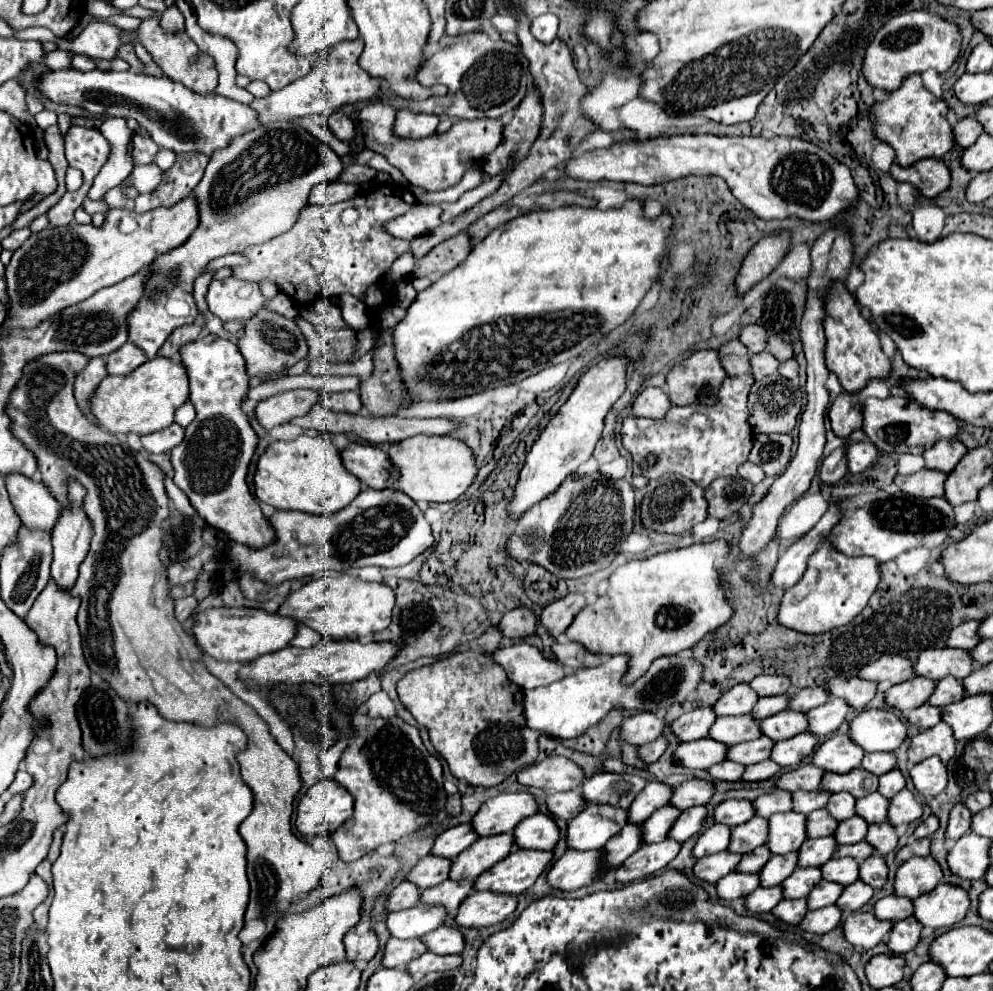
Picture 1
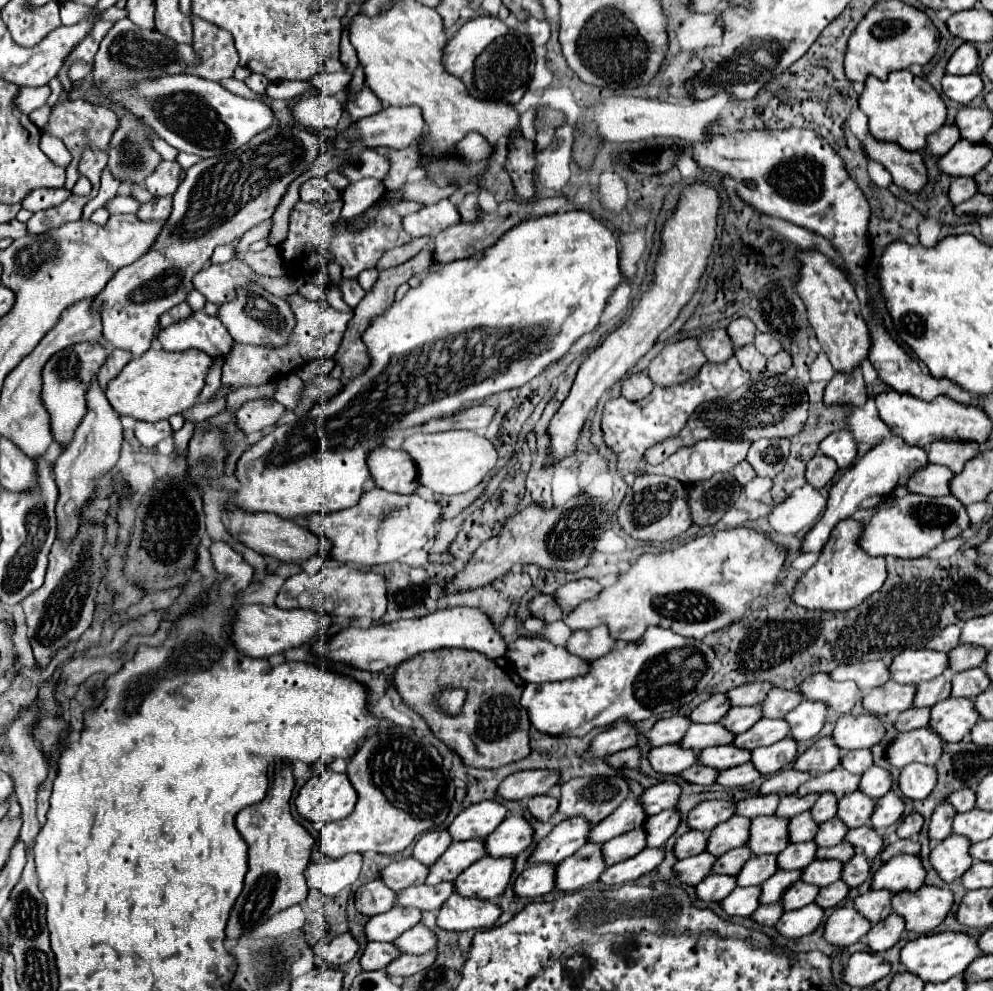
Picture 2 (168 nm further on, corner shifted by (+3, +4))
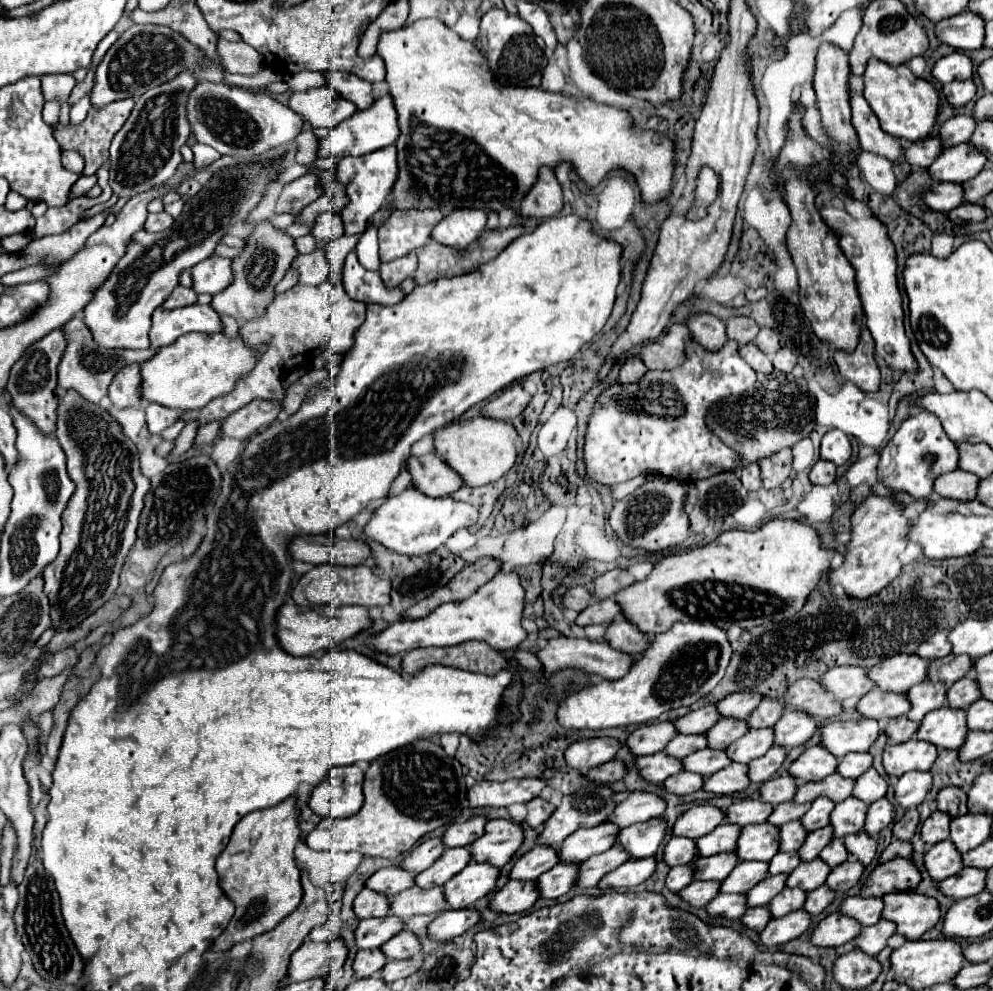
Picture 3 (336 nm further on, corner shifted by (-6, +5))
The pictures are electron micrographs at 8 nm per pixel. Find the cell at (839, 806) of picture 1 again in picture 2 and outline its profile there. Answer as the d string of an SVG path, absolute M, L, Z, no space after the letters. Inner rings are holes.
M825 792L817 798L817 802L813 804L813 808L809 812L817 824L823 824L837 814L837 798L831 796L829 792Z

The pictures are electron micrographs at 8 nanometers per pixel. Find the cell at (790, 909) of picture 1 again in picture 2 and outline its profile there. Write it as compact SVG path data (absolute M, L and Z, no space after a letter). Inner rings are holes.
M765 904L765 906L759 906L757 912L753 912L749 918L763 926L775 926L777 920L781 918L781 914L783 914L781 904Z

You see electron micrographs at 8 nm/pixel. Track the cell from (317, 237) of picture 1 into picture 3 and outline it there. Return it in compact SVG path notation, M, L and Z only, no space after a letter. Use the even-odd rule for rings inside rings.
M440 207L396 209L378 230L380 261L388 263L412 249L420 249L430 237L432 223L438 219L442 219Z

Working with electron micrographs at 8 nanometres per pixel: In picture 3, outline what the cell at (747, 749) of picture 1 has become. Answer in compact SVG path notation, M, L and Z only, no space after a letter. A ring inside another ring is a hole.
M702 749L696 751L692 755L688 755L686 759L682 759L684 769L692 771L692 773L700 773L704 777L714 775L714 771L720 771L724 767L730 765L730 757L726 755L726 751L716 751L716 749Z

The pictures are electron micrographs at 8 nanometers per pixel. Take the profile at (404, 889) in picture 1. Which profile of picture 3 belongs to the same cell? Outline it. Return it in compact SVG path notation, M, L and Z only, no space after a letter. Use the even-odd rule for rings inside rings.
M364 887L358 897L354 899L354 913L360 919L368 917L386 917L390 911L390 899L384 893L378 893L374 889Z

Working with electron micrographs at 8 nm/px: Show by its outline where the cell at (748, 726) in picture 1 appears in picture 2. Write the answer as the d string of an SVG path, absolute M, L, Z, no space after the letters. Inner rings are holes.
M719 722L717 724L691 724L689 732L681 738L681 748L693 748L703 750L707 746L719 746L719 744L731 744L733 734L727 732Z

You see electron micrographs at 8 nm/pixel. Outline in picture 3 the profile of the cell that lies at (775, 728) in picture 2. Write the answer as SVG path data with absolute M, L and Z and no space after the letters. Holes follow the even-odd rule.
M750 729L742 739L734 741L726 753L732 761L750 763L756 757L762 757L774 745L774 731L770 729Z

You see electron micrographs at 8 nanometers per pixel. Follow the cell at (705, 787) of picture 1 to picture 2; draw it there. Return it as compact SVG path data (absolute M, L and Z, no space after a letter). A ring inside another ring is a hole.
M659 782L643 790L639 800L641 800L645 814L653 816L653 814L659 814L661 810L675 808L679 794L681 794L681 788L675 782Z

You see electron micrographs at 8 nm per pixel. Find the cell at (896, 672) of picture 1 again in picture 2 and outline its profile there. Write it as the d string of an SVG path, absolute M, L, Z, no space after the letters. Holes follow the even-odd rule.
M883 660L875 662L859 662L859 664L843 664L829 672L831 680L853 680L861 690L883 686L889 680L889 670Z

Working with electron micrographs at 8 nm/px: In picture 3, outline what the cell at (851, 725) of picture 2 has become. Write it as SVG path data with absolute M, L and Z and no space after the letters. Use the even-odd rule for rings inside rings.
M874 719L834 721L822 727L822 745L842 759L850 751L868 751L880 733L882 729Z

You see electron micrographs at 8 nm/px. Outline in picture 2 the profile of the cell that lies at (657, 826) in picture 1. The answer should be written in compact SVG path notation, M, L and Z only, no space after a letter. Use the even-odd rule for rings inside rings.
M635 828L631 832L625 832L609 842L605 842L601 852L605 852L605 866L613 866L617 862L623 862L623 860L639 854L643 848L645 848L645 832L643 832L643 828Z

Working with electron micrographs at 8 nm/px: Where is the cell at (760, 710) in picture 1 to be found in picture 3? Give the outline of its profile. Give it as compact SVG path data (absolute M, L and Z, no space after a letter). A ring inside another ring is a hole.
M724 717L710 731L706 731L708 747L710 749L726 749L730 743L734 743L736 739L740 739L742 735L746 735L748 729L750 729L748 721Z

